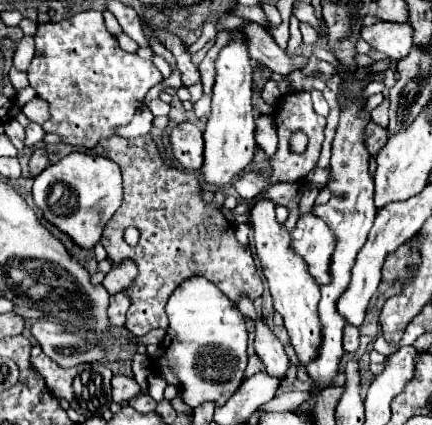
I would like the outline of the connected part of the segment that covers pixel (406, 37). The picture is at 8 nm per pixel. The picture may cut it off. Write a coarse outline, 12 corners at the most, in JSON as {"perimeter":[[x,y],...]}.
{"perimeter":[[379,21],[363,27],[371,49],[393,61],[413,47],[409,23]]}

